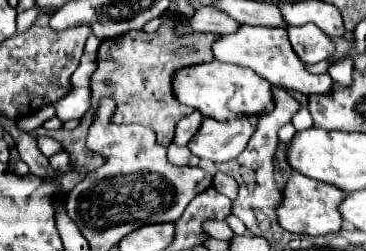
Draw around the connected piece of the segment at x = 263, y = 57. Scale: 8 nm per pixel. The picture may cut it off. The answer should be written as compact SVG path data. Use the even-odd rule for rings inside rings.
M243 25L235 33L219 35L211 49L213 49L215 61L249 67L257 75L267 79L271 85L281 85L281 87L287 87L287 89L295 89L295 91L301 91L305 95L313 95L313 93L321 95L321 93L331 91L333 81L331 81L329 75L311 75L311 73L305 71L305 65L293 53L291 43L287 39L287 31L283 27Z

